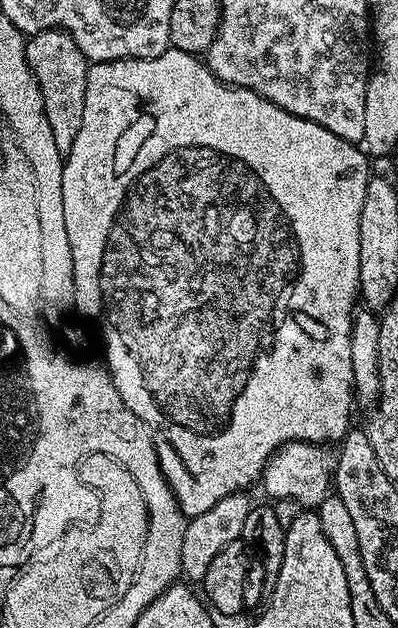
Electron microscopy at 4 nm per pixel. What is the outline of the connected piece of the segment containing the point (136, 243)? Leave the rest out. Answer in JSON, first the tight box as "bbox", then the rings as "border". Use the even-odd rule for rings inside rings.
{"bbox":[62,49,370,517],"border":[[[169,49],[153,59],[115,59],[105,63],[92,63],[86,73],[86,97],[82,109],[82,129],[78,137],[74,137],[74,145],[66,157],[62,173],[62,213],[66,221],[66,237],[70,237],[70,253],[74,261],[74,293],[76,294],[75,310],[81,311],[88,319],[96,322],[100,330],[100,339],[104,342],[103,362],[108,374],[114,381],[114,389],[118,389],[118,397],[152,430],[152,440],[156,443],[156,452],[162,473],[174,493],[177,505],[185,516],[191,517],[198,513],[206,513],[222,497],[230,497],[239,491],[247,492],[248,486],[261,478],[268,459],[281,446],[290,442],[308,442],[321,445],[331,444],[334,440],[343,440],[350,430],[348,422],[352,419],[354,392],[352,384],[350,339],[354,312],[358,307],[360,290],[360,250],[358,249],[358,221],[362,217],[362,201],[366,197],[366,185],[370,178],[370,159],[357,144],[347,143],[342,137],[330,133],[330,129],[322,129],[314,121],[306,121],[302,117],[294,117],[286,113],[278,105],[266,101],[258,93],[245,87],[229,87],[214,77],[214,73],[197,56],[187,55],[184,51]]]}

